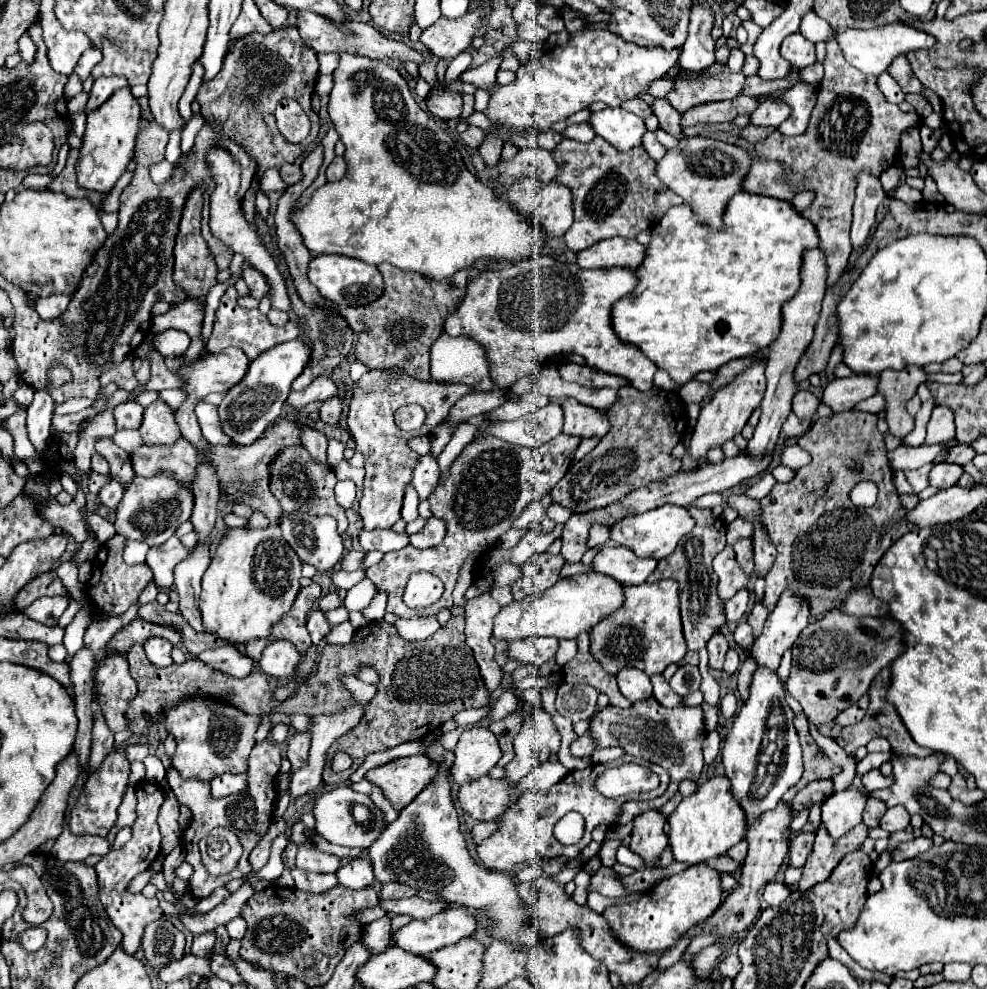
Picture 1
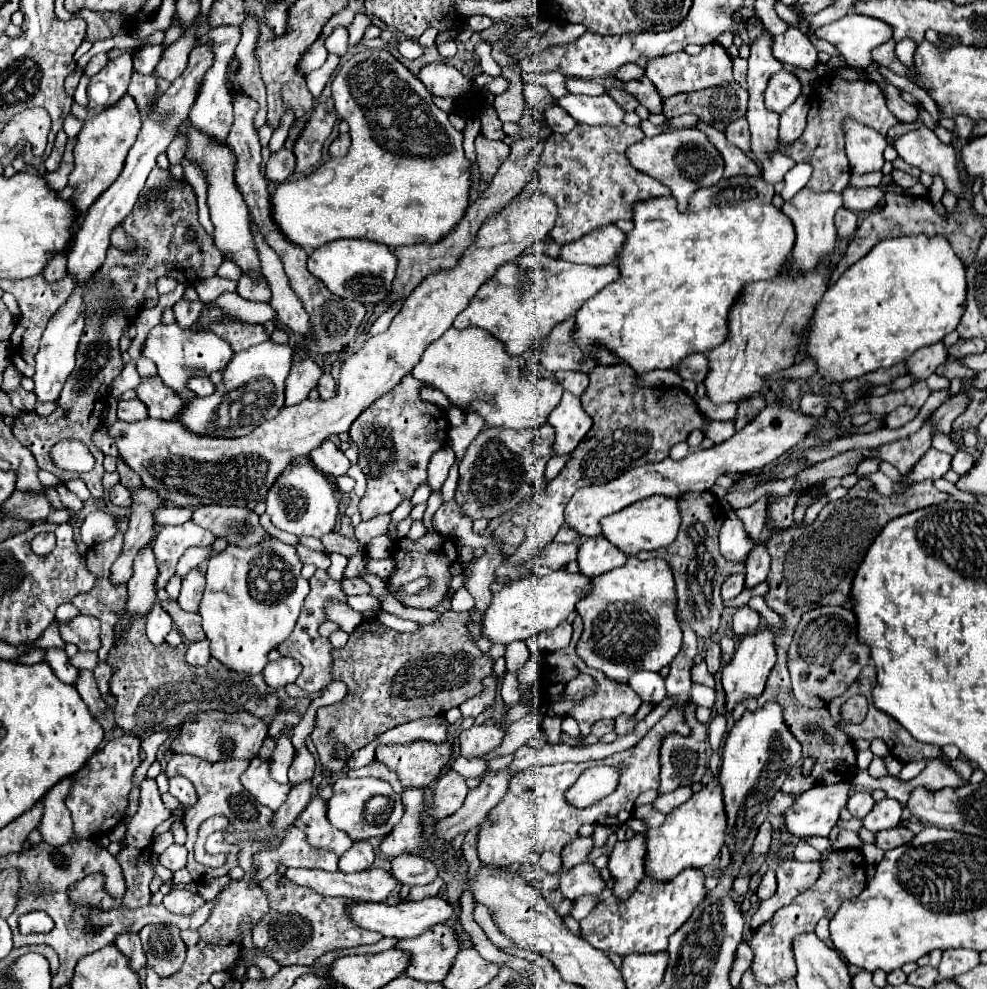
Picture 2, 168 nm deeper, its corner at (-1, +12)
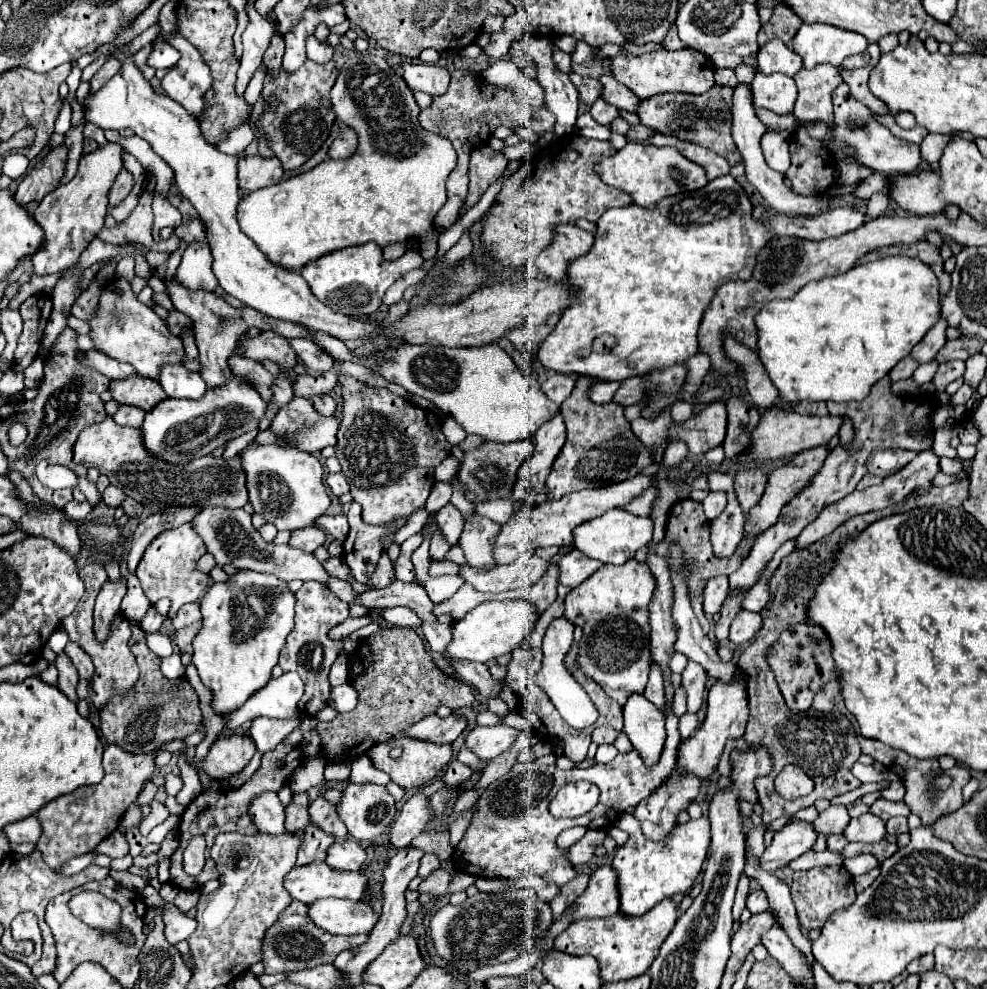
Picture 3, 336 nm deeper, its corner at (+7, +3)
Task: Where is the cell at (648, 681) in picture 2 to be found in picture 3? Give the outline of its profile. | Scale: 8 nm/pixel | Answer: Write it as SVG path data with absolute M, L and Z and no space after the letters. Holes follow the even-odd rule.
M630 694L624 704L624 732L646 764L654 764L666 740L664 714L644 694Z

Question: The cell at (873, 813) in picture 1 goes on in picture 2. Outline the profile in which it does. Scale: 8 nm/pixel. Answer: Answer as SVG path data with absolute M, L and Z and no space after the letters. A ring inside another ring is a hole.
M868 791L852 793L850 799L848 799L848 805L846 805L846 809L850 811L850 815L854 819L864 819L870 813L872 807L874 807L874 799L872 799L872 795Z

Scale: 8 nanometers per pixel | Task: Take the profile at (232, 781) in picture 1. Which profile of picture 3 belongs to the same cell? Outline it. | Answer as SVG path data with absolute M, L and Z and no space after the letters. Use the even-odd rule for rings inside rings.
M262 792L248 804L248 814L260 832L284 832L284 806L276 792Z

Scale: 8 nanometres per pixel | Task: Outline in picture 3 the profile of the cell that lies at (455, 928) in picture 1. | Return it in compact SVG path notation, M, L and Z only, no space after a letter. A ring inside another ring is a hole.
M338 898L314 902L308 914L316 926L338 936L370 934L378 922L378 914L370 904Z

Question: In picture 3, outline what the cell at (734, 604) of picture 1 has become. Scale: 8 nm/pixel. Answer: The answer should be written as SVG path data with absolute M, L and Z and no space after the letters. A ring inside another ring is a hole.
M716 576L710 582L706 582L706 588L704 588L704 612L708 616L720 612L724 600L728 598L728 592L730 592L730 582L728 582L726 576Z

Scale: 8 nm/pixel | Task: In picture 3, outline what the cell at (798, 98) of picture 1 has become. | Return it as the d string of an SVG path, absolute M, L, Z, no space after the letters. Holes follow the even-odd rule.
M768 130L764 136L762 136L762 152L764 152L764 158L766 162L770 164L770 168L778 170L778 172L786 172L790 168L790 132L782 130L782 132L774 132L774 130Z

